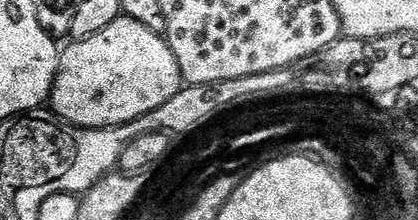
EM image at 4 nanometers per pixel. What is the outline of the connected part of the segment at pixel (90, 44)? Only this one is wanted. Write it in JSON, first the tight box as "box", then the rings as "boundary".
{"box":[49,16,185,130],"boundary":[[[120,16],[117,20],[113,20],[113,24],[109,24],[109,28],[105,28],[105,32],[97,32],[97,36],[89,36],[80,42],[72,41],[70,45],[71,47],[68,50],[66,47],[60,53],[59,71],[51,89],[49,106],[56,119],[70,122],[73,126],[81,126],[84,130],[102,130],[105,126],[126,126],[128,122],[135,122],[141,116],[145,116],[145,112],[153,112],[153,108],[161,108],[161,104],[165,104],[165,100],[173,100],[173,96],[177,96],[177,92],[182,90],[185,85],[181,72],[179,71],[179,62],[173,56],[166,37],[153,32],[149,28],[145,28],[145,24],[137,24],[137,20],[133,20],[132,18]]]}

